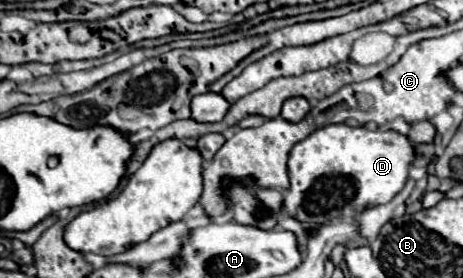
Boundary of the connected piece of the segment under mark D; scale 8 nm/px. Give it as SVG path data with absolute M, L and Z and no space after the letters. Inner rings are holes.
M327 125L311 133L307 139L299 141L289 153L289 189L283 201L283 213L297 219L299 223L321 225L327 219L351 219L355 213L363 213L367 207L389 203L405 185L409 165L413 163L415 151L405 135L395 131L369 131L365 127Z

